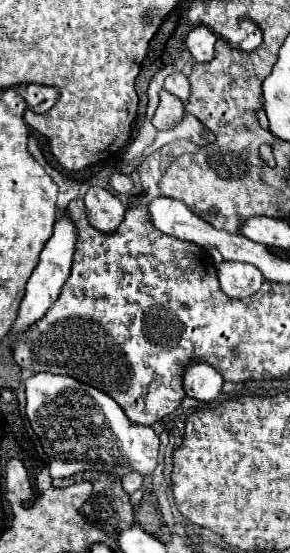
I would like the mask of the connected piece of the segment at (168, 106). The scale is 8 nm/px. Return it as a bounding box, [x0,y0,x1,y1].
[153,90,185,130]

